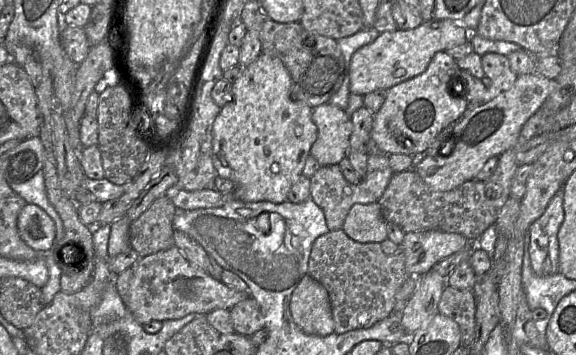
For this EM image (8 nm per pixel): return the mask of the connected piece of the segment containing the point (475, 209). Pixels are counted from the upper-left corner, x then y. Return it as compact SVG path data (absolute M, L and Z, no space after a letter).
M513 147L498 158L494 173L484 181L471 180L450 191L435 191L427 186L413 170L394 173L382 197L378 200L387 224L395 224L405 234L438 230L464 236L476 247L476 241L490 226L495 225L498 214L510 197L510 186L516 169L517 149Z

